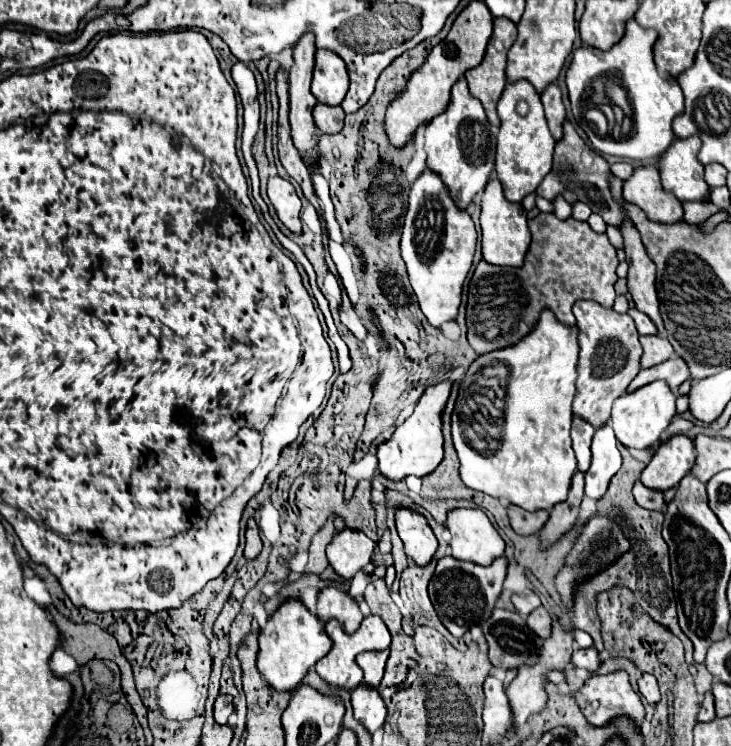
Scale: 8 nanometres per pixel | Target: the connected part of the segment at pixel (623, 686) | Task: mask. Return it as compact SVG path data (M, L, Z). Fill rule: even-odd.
M623 670L607 674L607 676L593 676L593 678L589 678L583 684L583 688L577 692L575 700L577 700L583 716L587 718L587 722L591 726L607 726L617 716L627 716L629 720L633 720L635 728L639 730L641 722L645 718L645 708L641 704L641 698L633 692L633 688L629 684L629 676Z

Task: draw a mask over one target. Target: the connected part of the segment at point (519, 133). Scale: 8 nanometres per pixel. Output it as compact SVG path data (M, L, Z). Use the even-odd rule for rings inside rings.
M521 80L521 84L507 84L505 92L501 94L501 100L497 104L497 112L501 118L499 134L497 134L497 178L503 186L503 194L509 202L521 202L527 194L535 192L541 180L551 172L553 164L553 148L555 140L547 128L547 120L543 114L543 106L539 96ZM525 100L529 104L529 114L519 116L515 112L517 102Z

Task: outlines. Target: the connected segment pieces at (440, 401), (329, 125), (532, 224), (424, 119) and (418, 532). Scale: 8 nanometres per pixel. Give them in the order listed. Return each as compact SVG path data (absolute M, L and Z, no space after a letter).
M443 380L439 384L427 386L423 396L419 398L417 406L413 408L413 414L397 426L395 434L383 442L377 448L377 460L379 460L379 472L389 480L403 480L407 476L427 476L433 472L439 462L443 460L443 434L441 434L441 414L445 410L445 404L449 400L453 382Z
M317 104L313 108L313 118L317 128L323 134L337 134L343 128L343 118L345 112L341 106L325 106L325 104Z
M539 214L537 218L529 220L529 230L533 240L525 256L525 264L521 268L493 268L481 260L469 282L469 302L467 302L469 336L467 338L479 356L517 344L537 326L543 308L551 310L561 324L573 326L575 318L571 306L577 300L589 298L605 308L611 308L615 302L613 284L617 280L615 268L619 262L617 262L617 250L611 246L607 234L597 234L589 228L587 222L577 222L575 218L561 222L555 214Z
M473 2L469 4L455 20L451 32L445 38L445 44L437 44L425 64L417 68L409 80L407 86L397 94L397 98L389 104L387 114L385 114L385 134L391 146L403 148L411 136L419 130L419 126L431 122L435 116L443 114L449 100L451 100L451 86L471 68L477 68L483 60L487 42L491 38L493 30L493 16L489 8L483 2Z
M397 508L395 528L405 544L405 554L419 566L429 564L429 558L437 550L437 538L425 516L409 508Z

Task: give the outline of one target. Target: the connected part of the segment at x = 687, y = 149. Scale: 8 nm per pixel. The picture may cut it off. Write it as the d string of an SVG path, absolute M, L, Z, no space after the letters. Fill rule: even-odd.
M693 136L689 140L675 140L659 160L663 188L673 192L681 202L699 202L709 192L703 180L703 166L697 164L697 148L701 148L701 140Z

